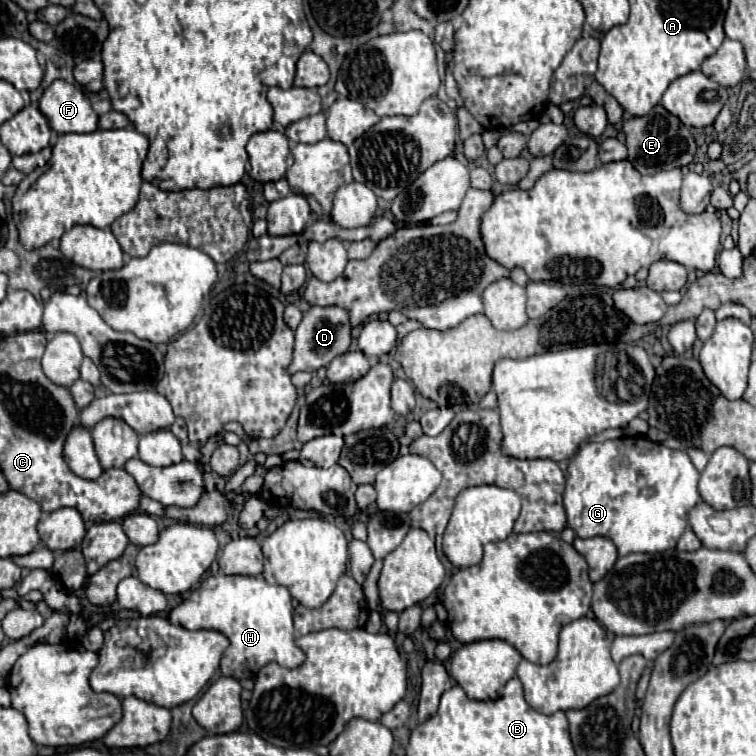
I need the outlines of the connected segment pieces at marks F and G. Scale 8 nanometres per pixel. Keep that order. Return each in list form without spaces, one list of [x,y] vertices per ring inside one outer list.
[[[54,80],[44,90],[40,98],[40,112],[58,134],[84,134],[98,130],[98,114],[92,110],[88,96],[64,80]]]
[[[642,436],[590,442],[574,454],[566,472],[568,526],[580,538],[610,538],[620,556],[676,548],[688,526],[688,512],[700,500],[698,480],[700,472],[684,450],[666,448]]]

